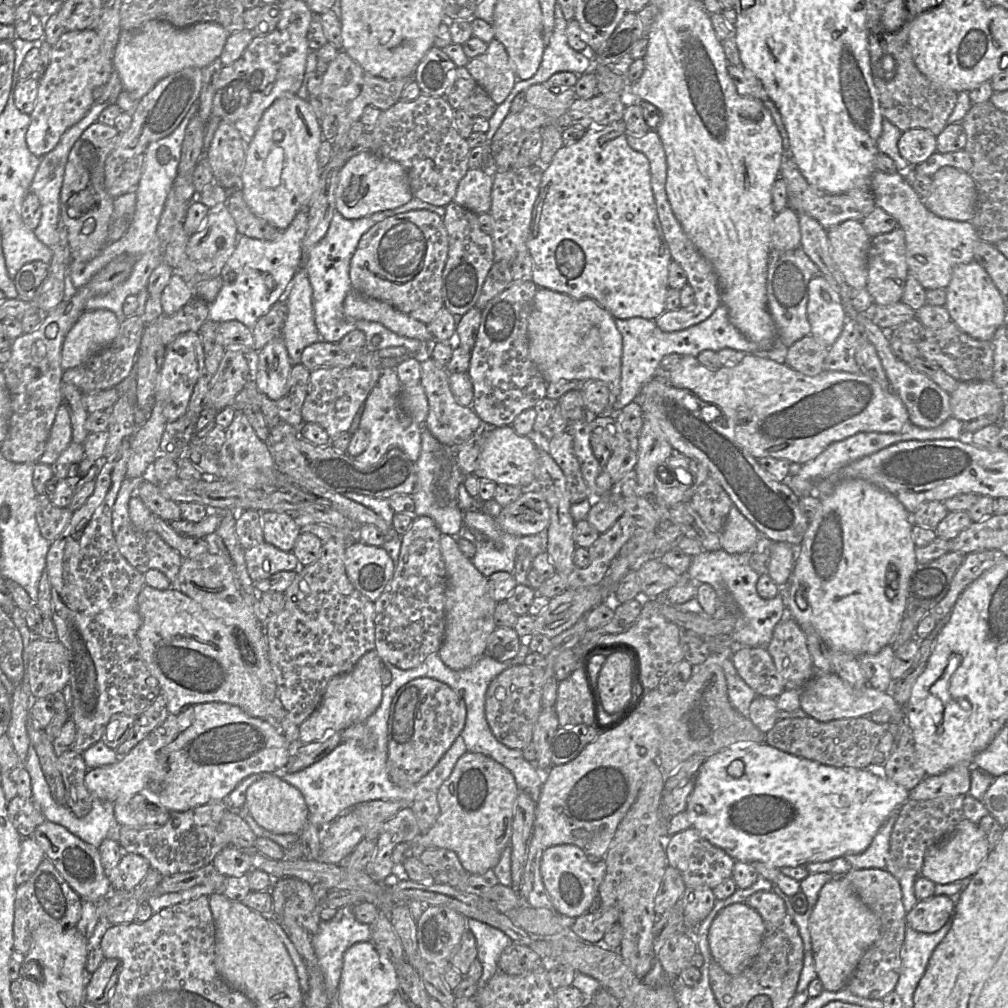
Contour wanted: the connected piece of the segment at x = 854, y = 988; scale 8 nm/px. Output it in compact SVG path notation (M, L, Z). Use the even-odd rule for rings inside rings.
M852 869L851 871L849 871L847 874L845 874L844 876L838 876L838 877L844 877L853 887L855 893L857 894L857 896L860 898L860 900L869 908L873 911L873 913L878 917L878 919L880 920L880 935L878 937L878 939L869 947L869 949L865 952L865 954L862 956L862 958L860 959L854 973L852 974L846 988L851 991L853 994L862 997L862 998L866 998L866 999L881 999L883 1000L883 998L888 995L889 993L893 992L896 988L896 985L898 983L899 977L900 977L900 973L901 973L901 964L902 964L902 959L901 959L901 952L902 952L902 947L904 944L904 940L905 940L905 934L906 934L906 927L907 927L907 913L904 909L904 904L903 904L903 896L902 896L902 890L901 890L901 886L900 883L898 882L898 880L889 872L881 870L881 869Z

